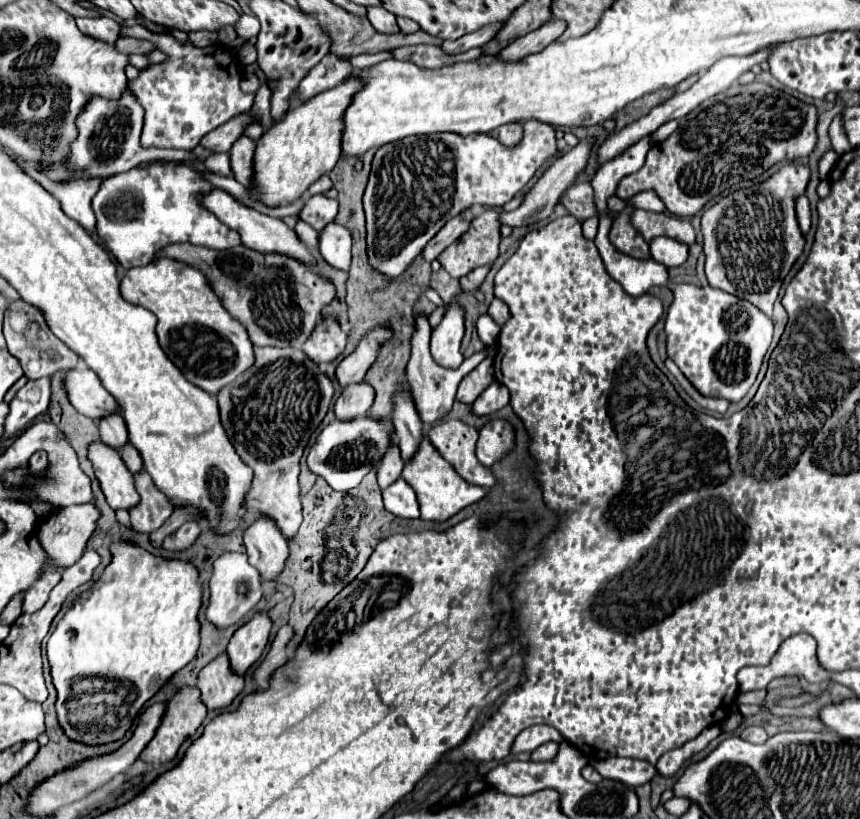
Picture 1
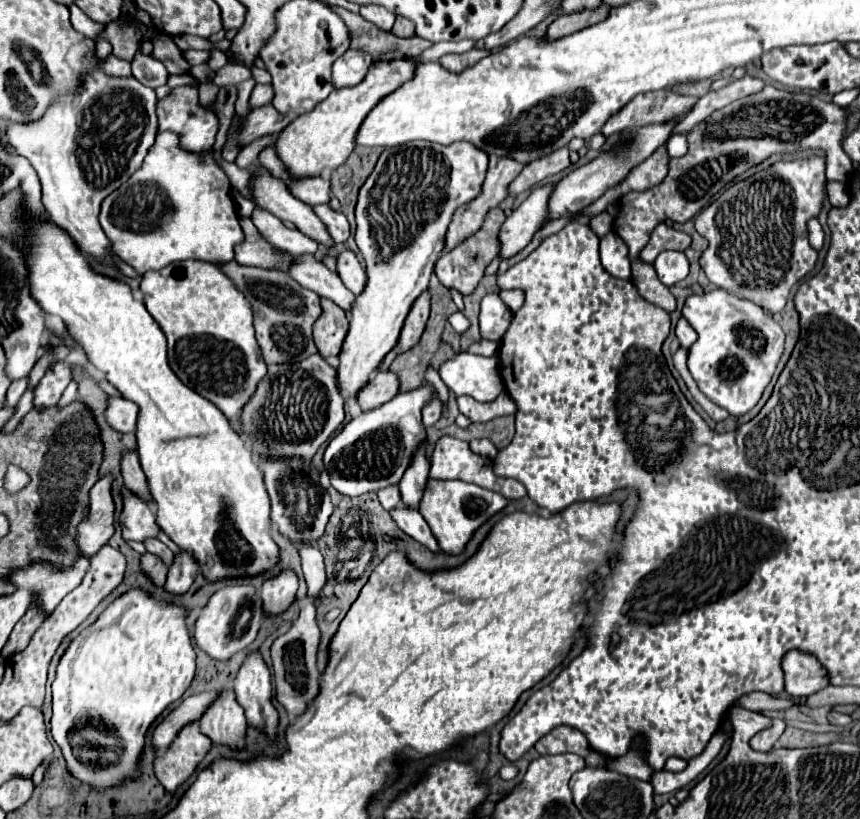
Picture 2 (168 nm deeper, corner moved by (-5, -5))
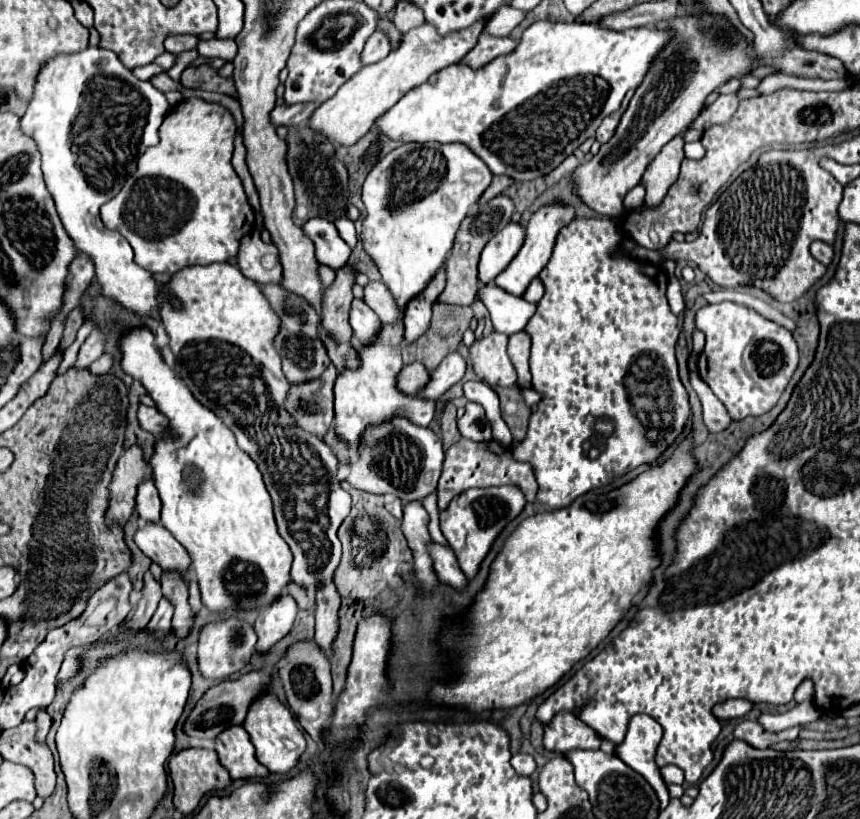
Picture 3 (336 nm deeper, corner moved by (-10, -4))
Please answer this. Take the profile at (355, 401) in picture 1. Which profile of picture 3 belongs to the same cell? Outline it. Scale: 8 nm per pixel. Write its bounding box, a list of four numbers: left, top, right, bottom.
[399,363,431,393]

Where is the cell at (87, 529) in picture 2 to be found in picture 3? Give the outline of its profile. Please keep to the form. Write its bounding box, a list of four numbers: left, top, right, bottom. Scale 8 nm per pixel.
[107,443,153,525]

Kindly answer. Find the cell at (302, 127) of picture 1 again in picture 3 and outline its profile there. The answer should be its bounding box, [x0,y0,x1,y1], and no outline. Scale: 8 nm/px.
[311,21,485,145]

